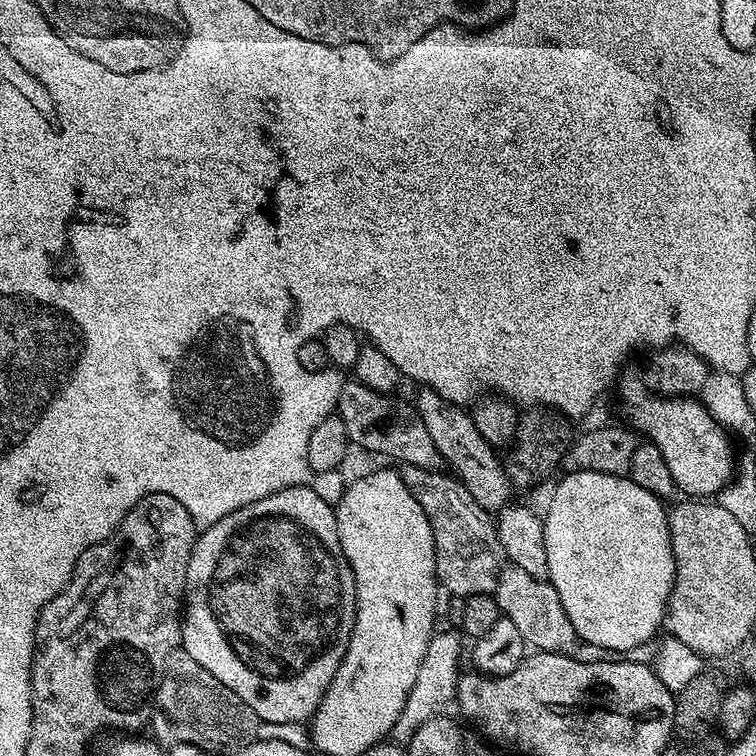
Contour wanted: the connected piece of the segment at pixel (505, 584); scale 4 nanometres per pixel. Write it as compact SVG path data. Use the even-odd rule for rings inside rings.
M514 564L501 567L500 577L494 593L503 619L514 622L514 627L522 634L525 645L538 652L567 653L568 648L578 644L574 626L570 626L570 618L566 618L566 610L562 610L562 602L558 598L558 590L547 580L539 580L526 570L520 570Z

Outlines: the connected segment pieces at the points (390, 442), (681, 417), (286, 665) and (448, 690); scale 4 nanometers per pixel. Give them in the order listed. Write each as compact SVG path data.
M352 378L340 387L340 397L336 403L336 412L346 422L346 434L353 445L365 448L368 452L377 452L380 456L389 456L392 460L401 460L401 465L413 464L419 468L440 470L445 467L442 454L434 446L430 434L424 428L416 432L420 425L416 409L411 403L403 404L395 400L395 395L376 392L370 386Z
M643 379L624 380L618 384L620 400L624 403L624 412L628 415L627 423L647 443L658 446L662 458L666 458L666 466L670 466L670 474L674 478L677 489L688 498L712 498L721 492L733 479L734 469L737 467L737 457L732 457L733 437L725 432L724 427L712 417L699 399L686 396L662 396L655 391L646 390Z
M305 486L278 490L278 494L270 494L250 506L242 506L242 510L234 510L234 514L226 514L226 518L214 522L214 526L203 529L197 535L186 570L184 591L186 603L182 608L182 651L190 654L190 658L194 658L198 666L210 670L210 674L214 674L214 678L218 678L222 686L234 690L234 694L238 694L238 698L242 698L242 702L246 702L246 706L254 710L261 722L304 724L311 721L346 654L346 646L350 646L356 621L356 583L350 562L346 554L342 554L342 542L338 542L335 507L325 502L315 490Z
M459 631L440 632L433 635L432 640L426 646L426 654L422 654L422 666L418 666L418 678L414 681L414 690L410 690L410 698L398 714L398 722L394 722L390 736L395 743L404 746L422 726L422 722L430 722L430 718L439 716L449 711L450 705L456 698L456 687L462 675L460 668L460 655L465 655L466 648L460 645L462 636Z

